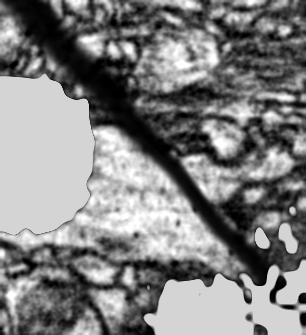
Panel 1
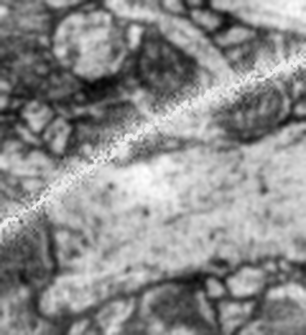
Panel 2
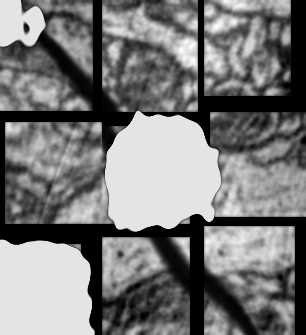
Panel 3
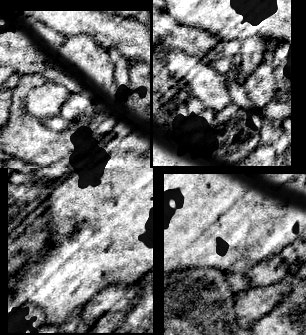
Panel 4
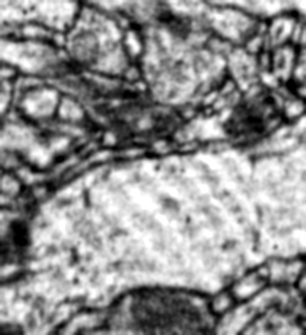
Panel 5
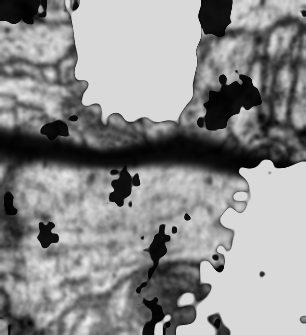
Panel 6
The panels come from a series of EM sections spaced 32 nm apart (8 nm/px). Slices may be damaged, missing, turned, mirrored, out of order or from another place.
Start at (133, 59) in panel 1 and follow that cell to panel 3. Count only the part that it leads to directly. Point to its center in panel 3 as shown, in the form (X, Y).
(115, 50)

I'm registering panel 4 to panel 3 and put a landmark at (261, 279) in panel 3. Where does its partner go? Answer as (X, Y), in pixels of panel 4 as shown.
(305, 249)

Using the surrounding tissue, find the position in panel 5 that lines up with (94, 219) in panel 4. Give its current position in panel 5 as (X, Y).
(72, 239)

